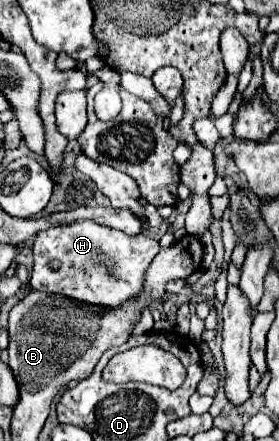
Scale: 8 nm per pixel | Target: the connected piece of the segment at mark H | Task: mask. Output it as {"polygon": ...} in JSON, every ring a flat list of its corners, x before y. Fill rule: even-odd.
{"polygon":[[75,221,65,227,51,227,35,237,35,267,31,287,35,291,59,293,91,305,117,307,141,291,145,271,159,249,159,241,149,235,139,233,129,237,123,231,99,225,95,221],[55,261,59,263,59,269,51,267]]}

